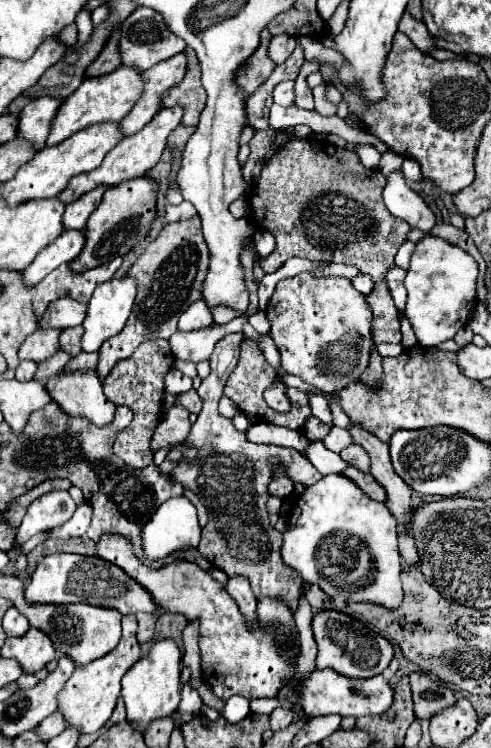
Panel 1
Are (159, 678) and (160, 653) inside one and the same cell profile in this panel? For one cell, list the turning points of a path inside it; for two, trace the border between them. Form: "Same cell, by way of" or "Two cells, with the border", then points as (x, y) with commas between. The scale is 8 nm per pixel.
Same cell, by way of (158, 666)

